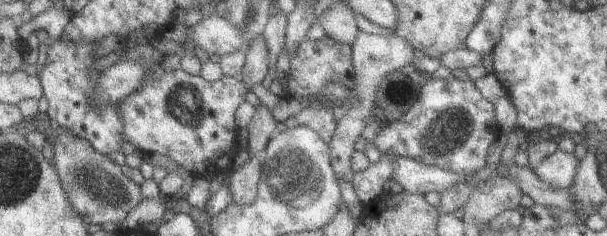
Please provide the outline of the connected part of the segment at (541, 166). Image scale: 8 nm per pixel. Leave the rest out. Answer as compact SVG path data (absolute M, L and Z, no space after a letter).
M556 149L535 167L530 167L542 182L554 188L568 189L576 172L577 160L572 153Z

